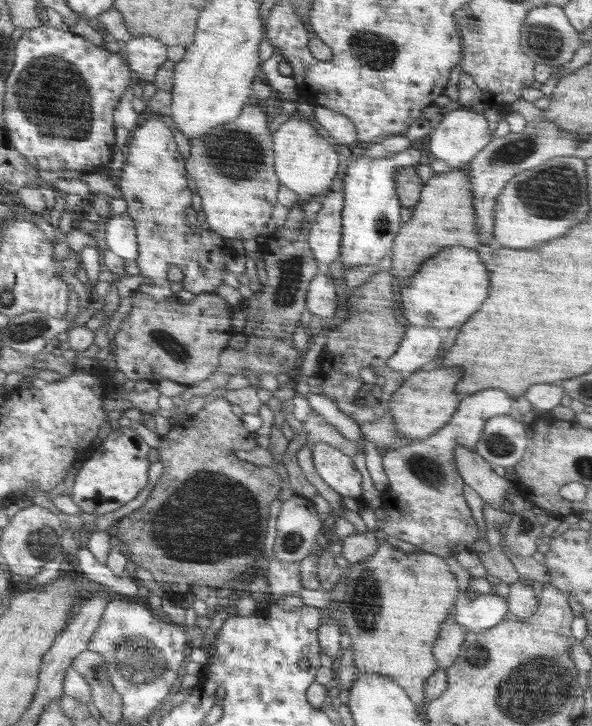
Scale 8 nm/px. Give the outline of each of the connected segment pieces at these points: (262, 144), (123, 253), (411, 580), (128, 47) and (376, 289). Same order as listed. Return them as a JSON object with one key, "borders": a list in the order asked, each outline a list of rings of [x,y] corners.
{"borders":[[[[256,104],[246,105],[242,114],[229,123],[217,126],[203,137],[190,141],[190,158],[185,159],[185,168],[196,181],[196,190],[208,228],[223,237],[239,237],[240,240],[256,239],[264,224],[270,220],[270,214],[276,204],[278,194],[277,174],[274,174],[274,156],[272,156],[272,134],[268,132],[268,118]]],[[[127,213],[111,214],[105,221],[107,250],[111,250],[126,262],[134,261],[138,256],[138,245],[132,218]]],[[[387,542],[379,544],[377,551],[369,559],[366,559],[361,563],[350,563],[347,571],[346,593],[343,597],[342,603],[338,604],[338,613],[340,623],[342,626],[346,627],[347,633],[352,639],[352,646],[350,649],[354,652],[354,662],[356,668],[360,674],[374,673],[390,677],[402,686],[402,689],[409,694],[409,697],[412,698],[414,704],[425,708],[425,706],[429,703],[425,700],[426,682],[428,682],[429,676],[432,676],[434,672],[439,669],[438,660],[433,654],[432,644],[440,638],[442,624],[444,624],[445,620],[449,618],[450,610],[456,605],[457,599],[461,595],[458,580],[455,577],[454,572],[450,570],[447,562],[442,557],[439,557],[434,553],[406,553],[402,551],[402,549],[399,549]]],[[[133,36],[132,40],[122,46],[130,70],[139,75],[144,82],[153,82],[157,71],[169,61],[169,45],[152,36]]],[[[373,275],[370,276],[364,285],[349,296],[348,316],[337,326],[329,325],[324,329],[327,334],[326,346],[320,358],[319,372],[316,374],[320,380],[321,394],[330,398],[330,388],[332,388],[332,398],[338,402],[337,406],[358,425],[372,422],[386,413],[389,410],[392,393],[402,386],[407,377],[386,366],[387,360],[396,352],[405,335],[405,326],[394,317],[397,298],[392,296],[392,280],[388,284],[386,278],[388,276],[376,276],[376,278],[373,278]]]]}

